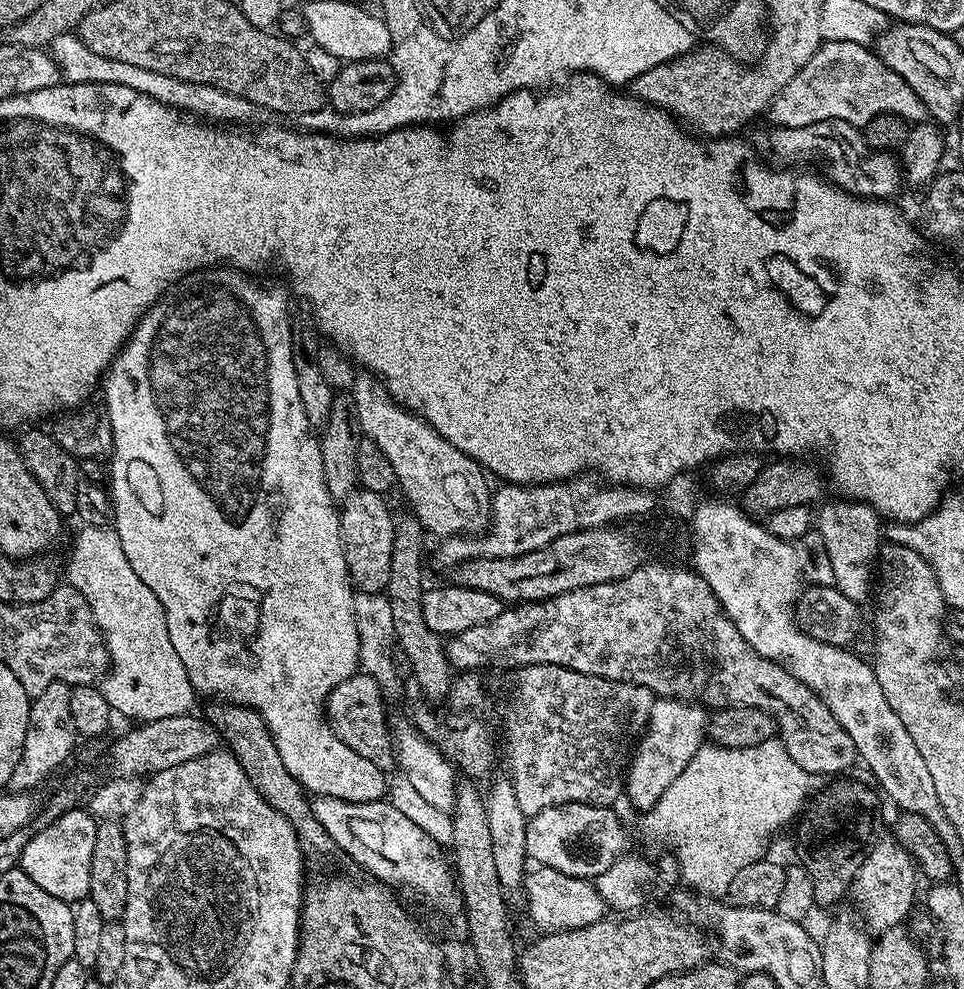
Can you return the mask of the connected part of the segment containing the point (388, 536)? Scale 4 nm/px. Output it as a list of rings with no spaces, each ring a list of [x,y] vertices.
[[[359,489],[343,501],[341,507],[340,533],[343,534],[348,576],[360,592],[383,593],[389,584],[396,520],[387,504],[385,497]]]

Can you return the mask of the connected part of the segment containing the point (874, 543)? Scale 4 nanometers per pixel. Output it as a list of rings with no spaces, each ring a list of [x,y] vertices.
[[[837,500],[821,508],[818,514],[818,534],[823,552],[834,572],[834,586],[846,598],[862,604],[873,593],[878,572],[882,543],[882,523],[878,512],[864,501]]]

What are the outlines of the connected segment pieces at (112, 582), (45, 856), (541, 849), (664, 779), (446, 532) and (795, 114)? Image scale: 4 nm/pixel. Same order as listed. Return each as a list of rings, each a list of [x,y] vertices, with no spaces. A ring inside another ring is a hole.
[[[84,526],[79,530],[68,556],[67,583],[86,598],[108,647],[110,667],[102,680],[106,702],[113,713],[121,712],[132,722],[189,715],[198,693],[170,643],[162,602],[126,562],[115,527]]]
[[[80,806],[70,809],[57,820],[48,820],[45,828],[25,839],[19,868],[34,881],[34,886],[42,886],[42,890],[54,894],[54,898],[69,902],[88,899],[97,823],[96,817]]]
[[[560,803],[529,817],[526,830],[526,848],[529,859],[541,867],[556,869],[568,877],[595,880],[617,859],[627,855],[630,836],[627,825],[610,806],[590,803]],[[582,842],[594,853],[594,858],[564,856],[564,844]]]
[[[653,699],[648,727],[633,751],[626,773],[626,794],[633,808],[650,809],[660,801],[662,794],[666,794],[666,790],[670,790],[674,778],[678,778],[678,774],[690,766],[698,750],[705,747],[709,719],[709,713],[695,702]]]
[[[371,374],[357,375],[356,384],[350,391],[350,400],[354,405],[356,421],[360,423],[361,433],[367,439],[373,440],[386,454],[390,466],[394,466],[394,474],[399,491],[404,491],[408,499],[411,515],[418,518],[418,522],[424,527],[425,533],[432,532],[439,538],[450,536],[475,536],[483,533],[490,523],[490,509],[492,507],[493,489],[488,488],[489,477],[486,475],[479,462],[471,460],[458,446],[454,446],[438,430],[434,430],[427,422],[409,412],[398,403],[386,390],[383,380],[379,376]]]
[[[824,40],[823,43],[821,43],[820,49],[814,54],[814,58],[810,58],[810,62],[806,62],[806,66],[802,66],[802,70],[798,70],[798,74],[794,74],[794,78],[790,78],[790,82],[786,84],[786,86],[783,88],[778,95],[774,99],[772,99],[772,104],[768,108],[768,111],[766,113],[767,119],[772,119],[771,122],[775,127],[778,128],[801,128],[802,126],[810,126],[814,122],[826,122],[827,120],[845,120],[846,122],[850,122],[855,128],[863,129],[870,121],[875,118],[876,116],[898,116],[901,120],[905,122],[920,122],[925,119],[926,116],[926,109],[924,107],[924,103],[922,102],[922,98],[918,98],[918,94],[914,94],[914,90],[910,90],[910,86],[906,81],[901,78],[898,74],[894,74],[894,70],[890,70],[890,66],[886,66],[881,62],[879,55],[871,47],[865,46],[863,44],[855,44],[854,42],[834,42],[833,40]]]

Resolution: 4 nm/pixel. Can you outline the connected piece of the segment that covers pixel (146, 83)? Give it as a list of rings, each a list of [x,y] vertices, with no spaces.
[[[64,32],[50,45],[52,57],[60,67],[61,77],[70,84],[121,84],[130,86],[130,90],[138,90],[158,102],[168,104],[171,108],[179,108],[185,114],[203,118],[208,122],[232,122],[228,120],[248,120],[254,113],[254,105],[248,100],[238,98],[229,92],[218,90],[205,84],[182,82],[178,78],[170,78],[166,74],[154,74],[154,70],[142,70],[138,66],[130,66],[130,62],[114,62],[110,58],[102,58],[102,54],[94,54],[90,46],[81,42],[79,35]]]

